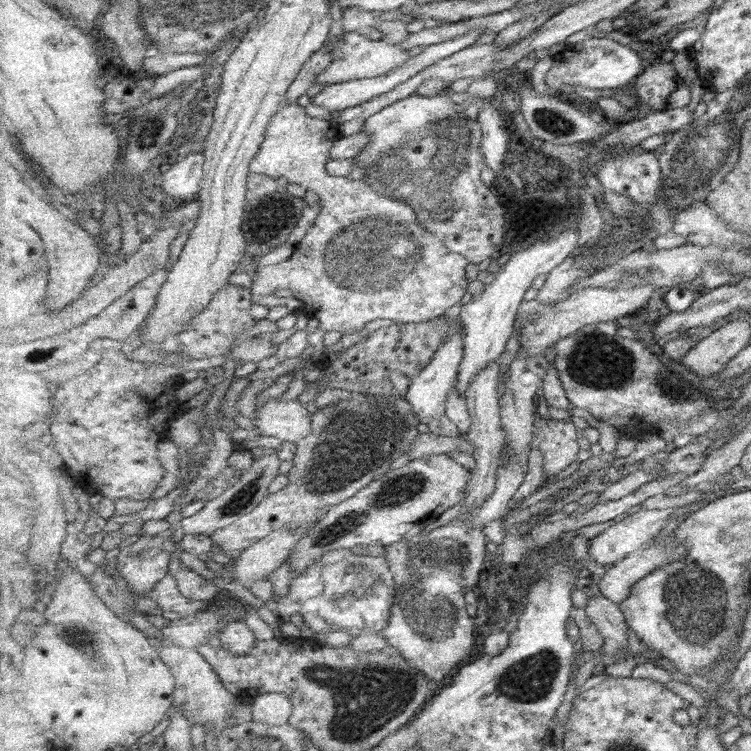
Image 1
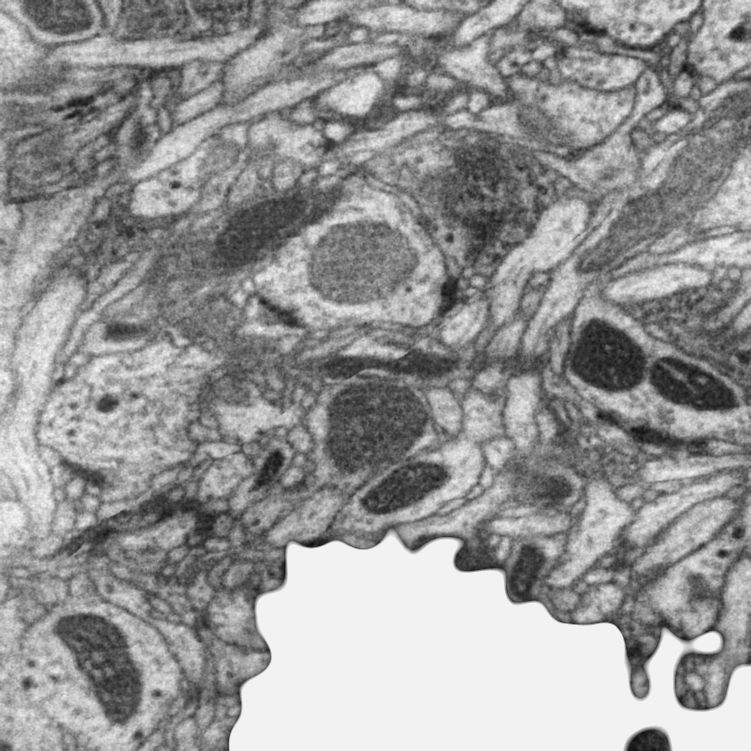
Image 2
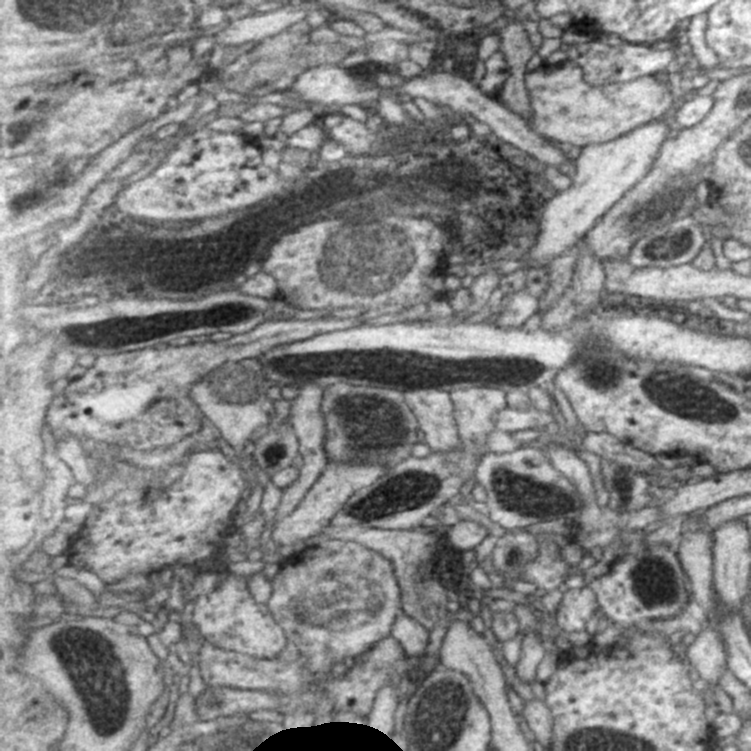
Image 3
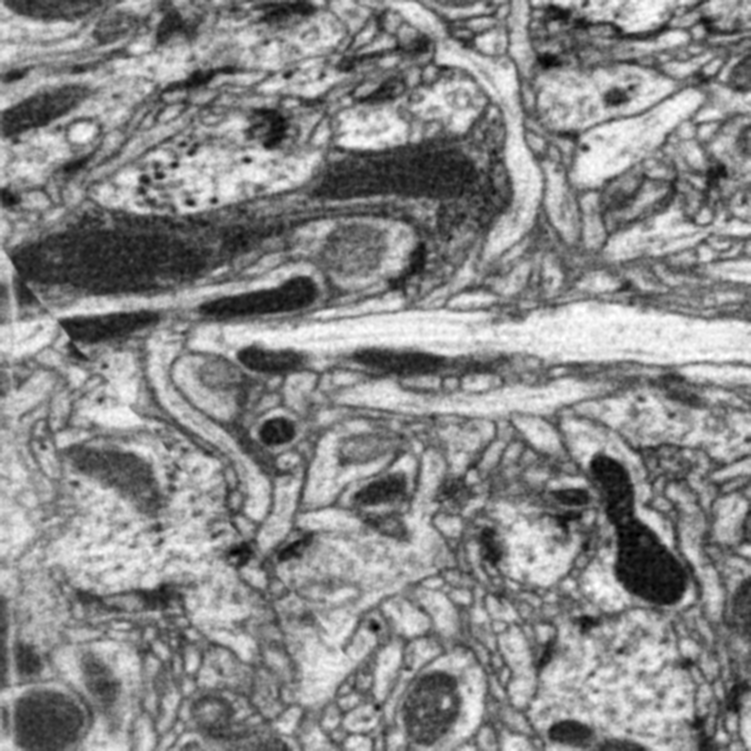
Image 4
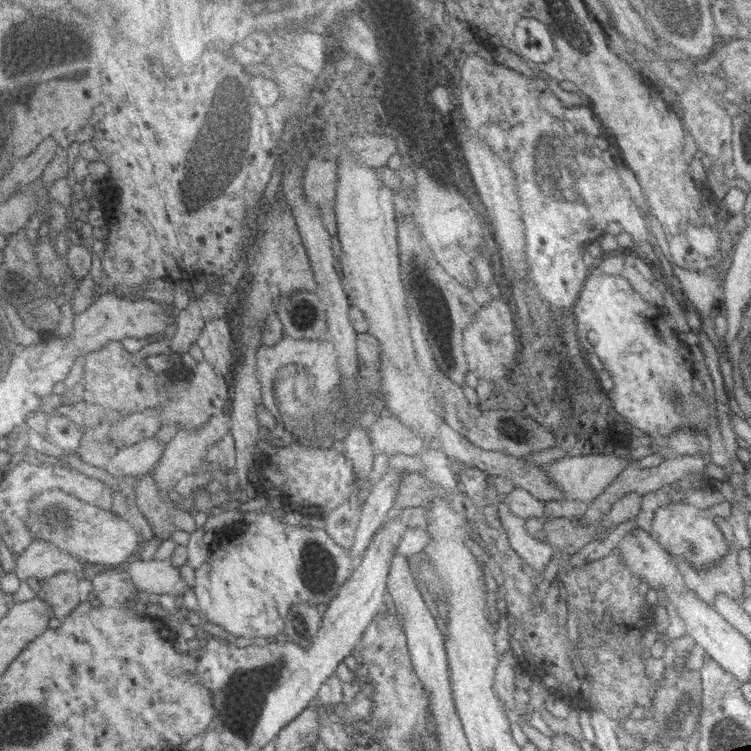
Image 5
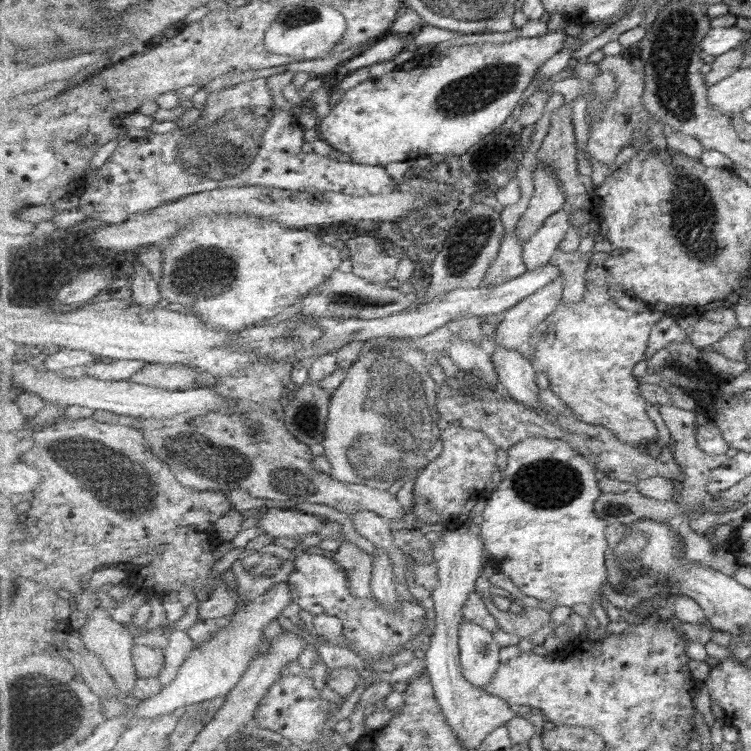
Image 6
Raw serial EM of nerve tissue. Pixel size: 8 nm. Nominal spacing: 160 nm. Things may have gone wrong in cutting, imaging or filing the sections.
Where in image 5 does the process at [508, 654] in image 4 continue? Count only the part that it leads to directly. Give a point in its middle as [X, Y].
[158, 578]

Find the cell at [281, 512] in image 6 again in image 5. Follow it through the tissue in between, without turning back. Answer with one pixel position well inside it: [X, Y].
[214, 341]

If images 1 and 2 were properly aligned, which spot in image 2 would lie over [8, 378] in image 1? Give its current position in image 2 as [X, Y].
[0, 384]

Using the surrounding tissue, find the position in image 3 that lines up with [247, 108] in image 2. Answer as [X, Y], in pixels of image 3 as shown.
[256, 102]

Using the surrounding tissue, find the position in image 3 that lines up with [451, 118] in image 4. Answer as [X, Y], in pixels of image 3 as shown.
[458, 128]

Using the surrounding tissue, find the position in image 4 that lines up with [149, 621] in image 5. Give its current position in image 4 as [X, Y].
[553, 644]

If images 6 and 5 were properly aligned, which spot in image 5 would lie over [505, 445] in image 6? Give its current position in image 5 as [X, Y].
[339, 518]

